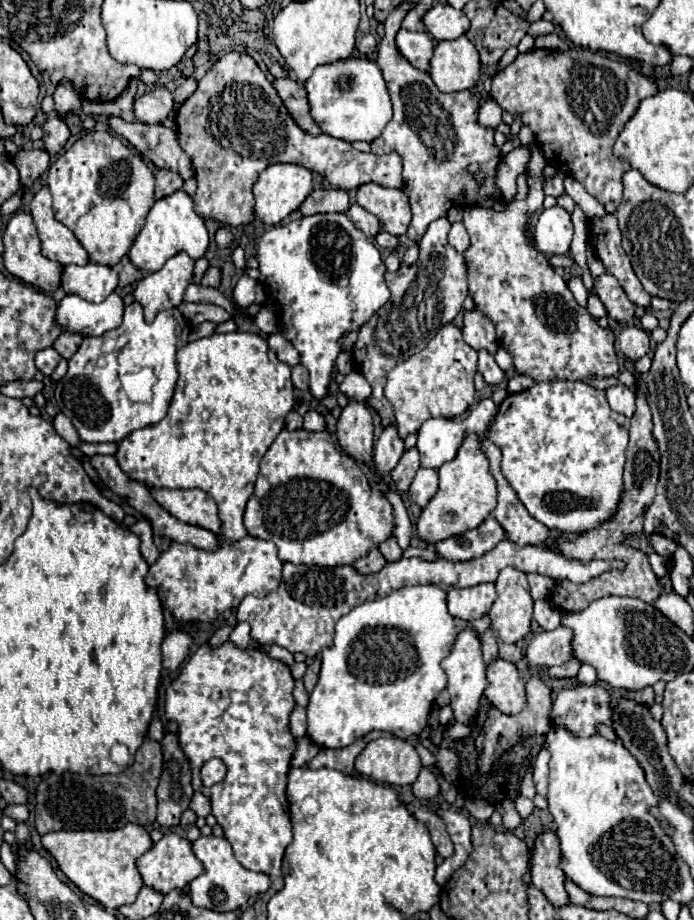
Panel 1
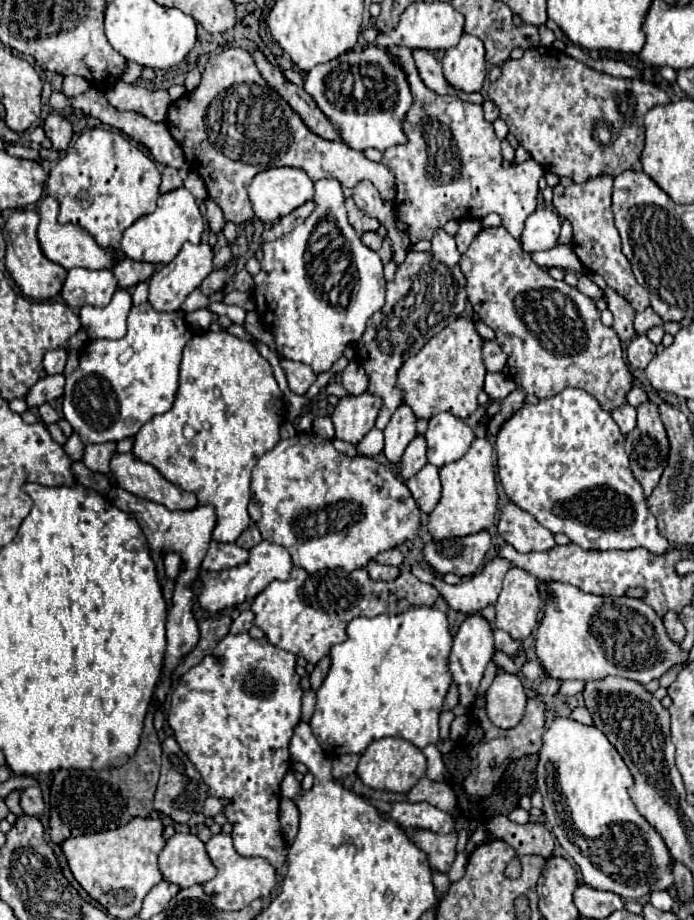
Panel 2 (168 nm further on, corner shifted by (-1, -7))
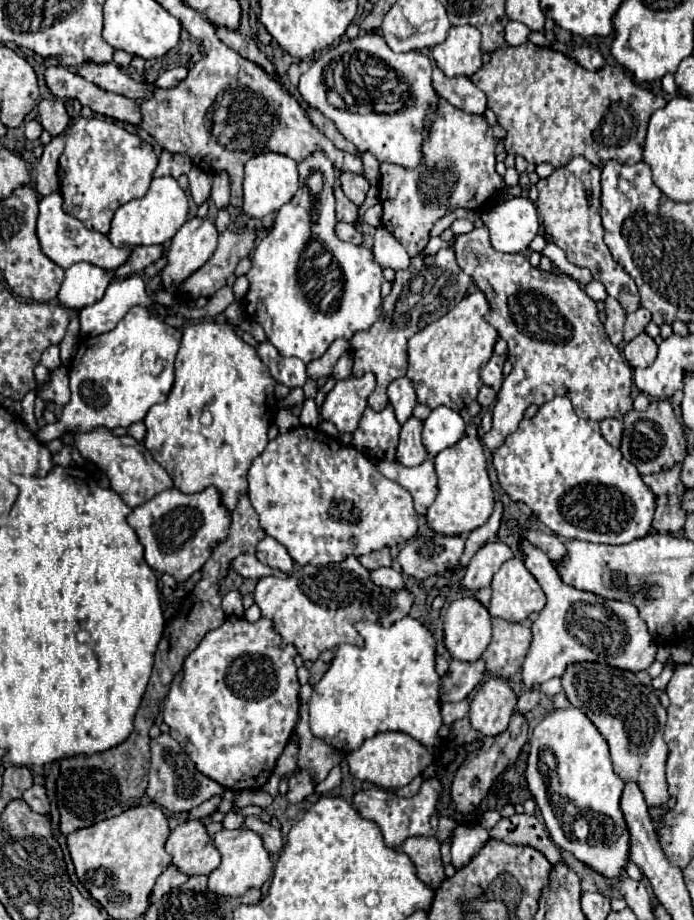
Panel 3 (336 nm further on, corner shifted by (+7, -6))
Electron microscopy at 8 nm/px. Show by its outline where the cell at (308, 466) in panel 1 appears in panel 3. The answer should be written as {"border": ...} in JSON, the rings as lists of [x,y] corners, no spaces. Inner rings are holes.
{"border":[[[299,426],[271,440],[263,454],[251,464],[247,482],[247,494],[259,514],[263,532],[281,542],[299,566],[327,566],[343,562],[347,556],[359,558],[385,546],[393,548],[405,544],[417,534],[417,512],[409,492],[397,482],[387,480],[365,454],[341,446],[337,438],[327,436],[319,428]]]}

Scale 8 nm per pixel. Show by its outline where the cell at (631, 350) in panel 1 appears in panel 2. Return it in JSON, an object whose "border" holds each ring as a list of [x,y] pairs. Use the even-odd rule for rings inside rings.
{"border":[[[635,335],[627,345],[627,359],[633,369],[645,369],[655,357],[655,353],[657,347],[645,335]]]}

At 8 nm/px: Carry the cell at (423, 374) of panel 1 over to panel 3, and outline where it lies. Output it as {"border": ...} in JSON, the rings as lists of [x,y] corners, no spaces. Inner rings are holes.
{"border":[[[477,290],[409,340],[407,378],[411,378],[411,384],[415,386],[419,404],[429,406],[431,410],[437,406],[451,406],[451,410],[459,412],[477,398],[479,386],[483,384],[479,370],[491,358],[497,340],[497,330],[485,322],[487,312],[487,298]]]}

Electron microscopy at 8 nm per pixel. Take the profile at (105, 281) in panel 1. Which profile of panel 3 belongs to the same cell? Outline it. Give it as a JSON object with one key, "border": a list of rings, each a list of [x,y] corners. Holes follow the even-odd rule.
{"border":[[[79,262],[65,270],[65,278],[59,290],[59,302],[65,308],[81,310],[99,302],[111,282],[111,274],[99,266]]]}

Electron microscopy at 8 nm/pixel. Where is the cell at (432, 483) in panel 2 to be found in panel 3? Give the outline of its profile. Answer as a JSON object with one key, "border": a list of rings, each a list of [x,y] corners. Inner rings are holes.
{"border":[[[427,458],[423,464],[415,468],[407,468],[397,462],[383,460],[379,462],[379,470],[383,476],[401,484],[405,490],[409,490],[409,494],[413,496],[417,514],[425,514],[427,508],[433,504],[437,496],[437,476],[433,468],[433,460]]]}

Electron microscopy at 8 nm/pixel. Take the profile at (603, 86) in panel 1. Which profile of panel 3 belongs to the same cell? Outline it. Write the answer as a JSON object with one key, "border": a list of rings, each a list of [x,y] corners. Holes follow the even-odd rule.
{"border":[[[531,42],[517,48],[505,46],[495,50],[489,64],[477,70],[471,76],[471,82],[485,92],[487,106],[497,114],[497,124],[507,132],[503,138],[505,150],[515,156],[523,156],[533,164],[549,162],[553,168],[567,166],[567,162],[575,156],[587,158],[597,168],[603,168],[609,160],[623,164],[641,162],[649,116],[667,104],[663,94],[653,94],[643,88],[621,66],[605,66],[599,72],[589,72],[569,56]]]}

